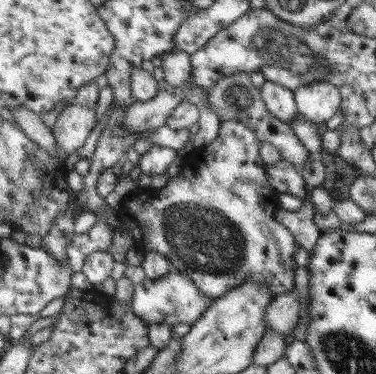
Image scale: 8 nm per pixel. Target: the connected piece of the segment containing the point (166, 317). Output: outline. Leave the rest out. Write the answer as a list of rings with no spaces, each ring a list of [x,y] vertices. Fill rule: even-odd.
[[[178,271],[155,280],[145,278],[142,283],[137,283],[134,285],[134,293],[130,302],[133,310],[148,324],[165,323],[171,327],[179,323],[188,325],[197,323],[197,319],[200,319],[202,313],[213,303],[201,292],[201,289],[198,289],[190,277]]]

